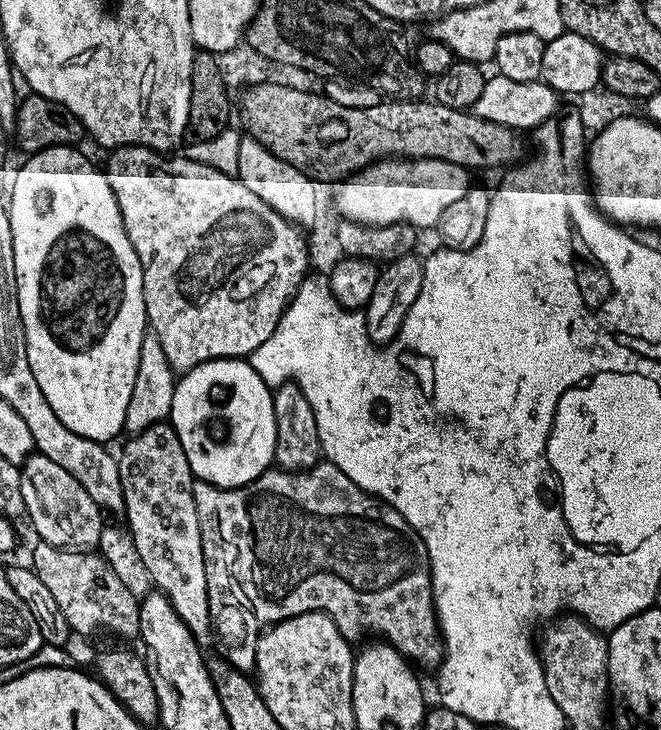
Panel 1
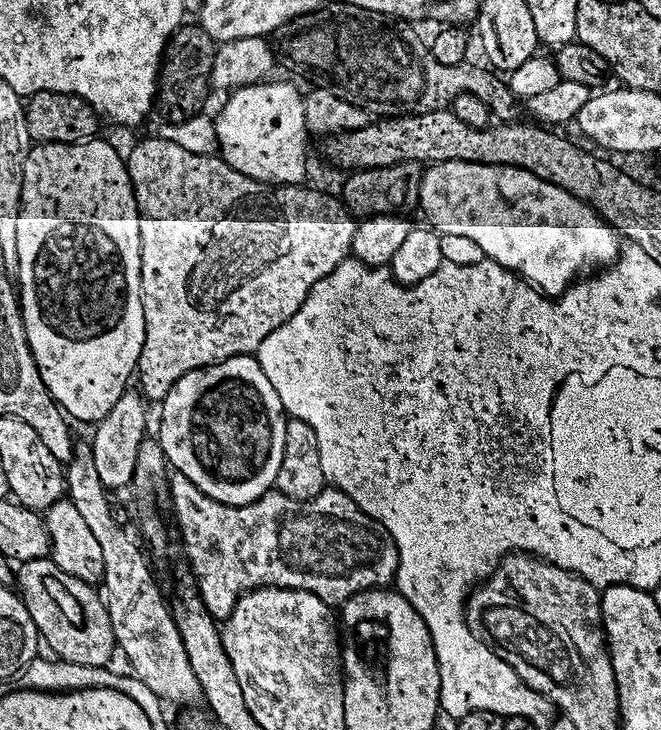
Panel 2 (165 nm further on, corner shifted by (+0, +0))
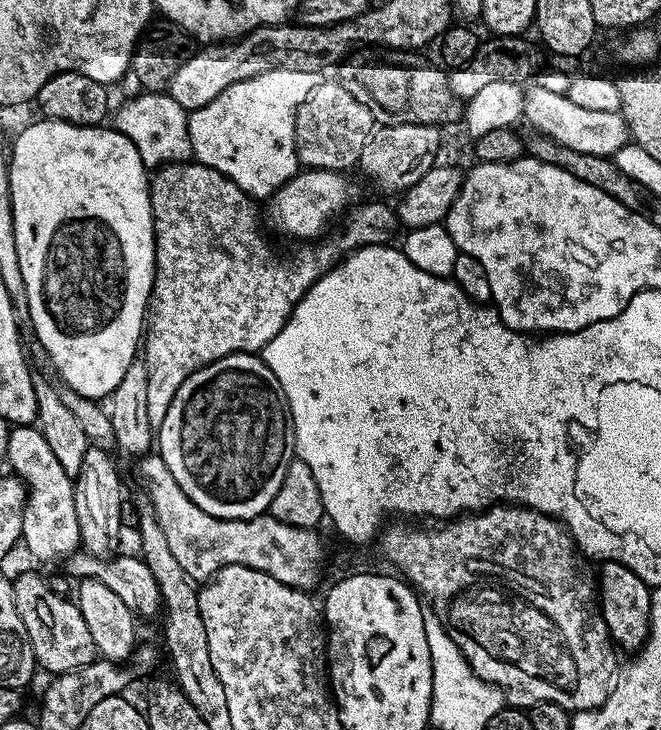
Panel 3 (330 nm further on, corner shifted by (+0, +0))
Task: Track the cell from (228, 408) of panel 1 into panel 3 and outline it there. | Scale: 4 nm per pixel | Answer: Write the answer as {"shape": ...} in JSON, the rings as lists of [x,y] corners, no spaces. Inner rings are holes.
{"shape":[[[232,352],[228,356],[223,356],[221,360],[210,362],[205,368],[199,368],[197,372],[190,374],[190,378],[186,378],[186,382],[182,382],[178,394],[174,394],[174,402],[170,402],[170,410],[166,410],[166,418],[158,426],[158,454],[166,462],[170,474],[174,474],[174,482],[182,486],[186,498],[190,498],[194,506],[206,510],[206,514],[216,516],[220,520],[249,520],[255,516],[265,515],[274,494],[278,494],[282,486],[282,478],[286,478],[286,466],[294,459],[290,451],[288,399],[284,397],[278,378],[274,378],[274,374],[265,366],[259,355],[250,352]]]}

